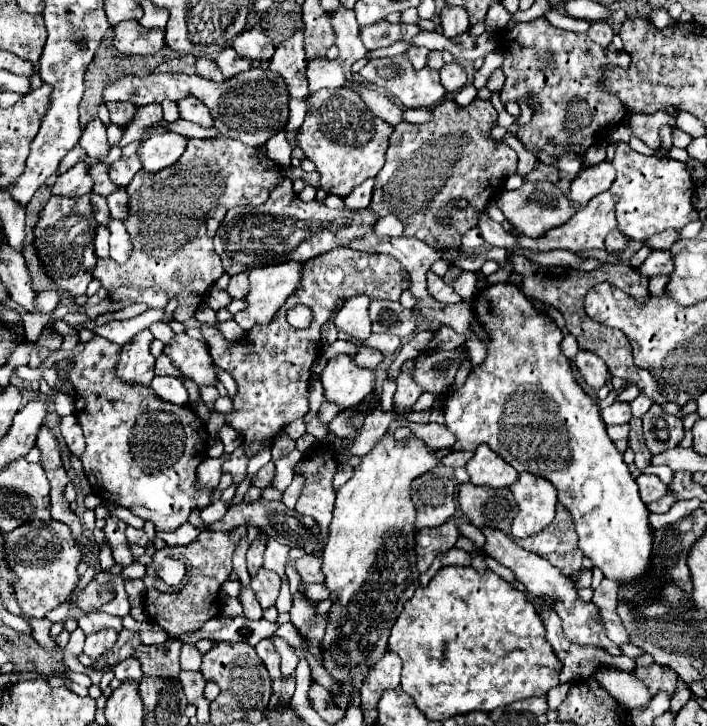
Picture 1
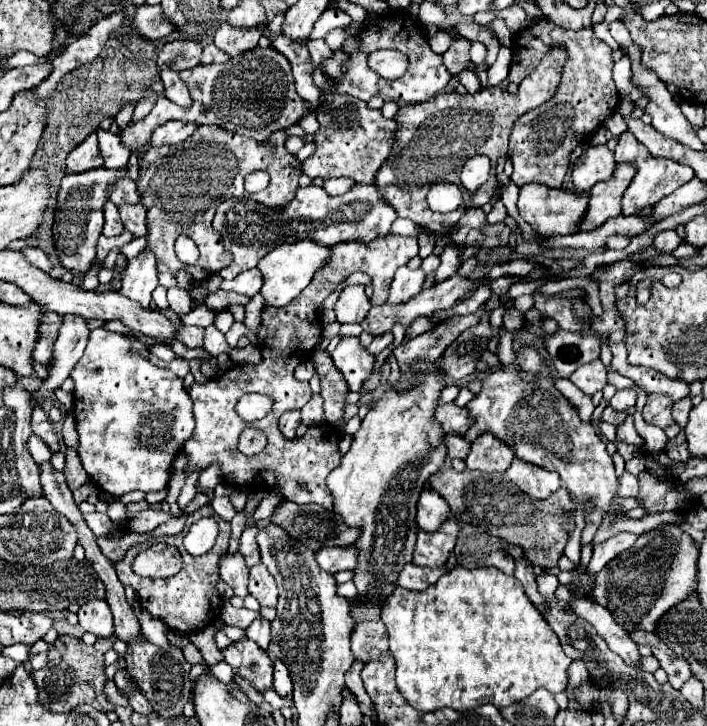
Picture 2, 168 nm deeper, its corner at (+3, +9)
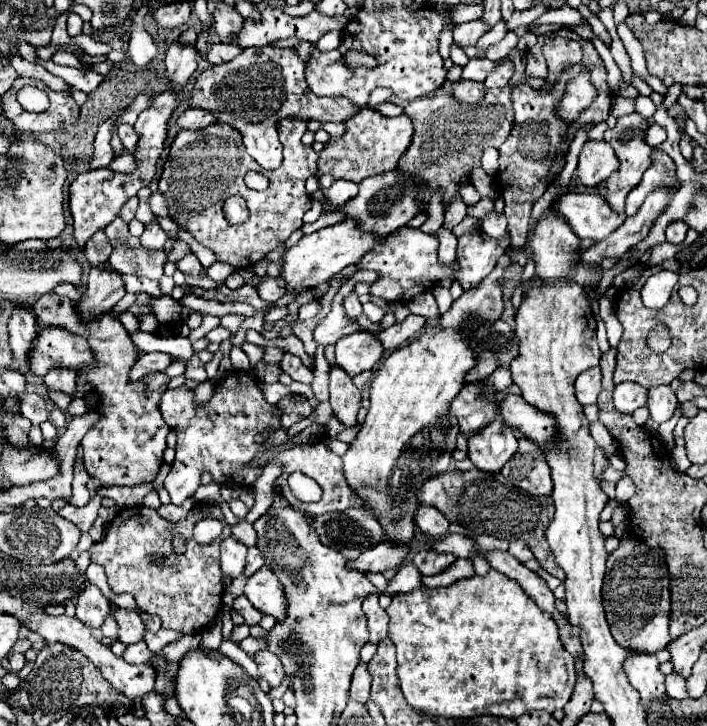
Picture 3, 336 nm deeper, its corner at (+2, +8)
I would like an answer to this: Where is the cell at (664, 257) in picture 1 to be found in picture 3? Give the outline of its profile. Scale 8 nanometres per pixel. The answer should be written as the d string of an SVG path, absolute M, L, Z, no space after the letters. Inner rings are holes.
M677 219L677 221L673 221L669 227L667 227L667 241L669 243L683 243L683 239L685 239L685 233L687 233L687 223L683 221L683 219Z

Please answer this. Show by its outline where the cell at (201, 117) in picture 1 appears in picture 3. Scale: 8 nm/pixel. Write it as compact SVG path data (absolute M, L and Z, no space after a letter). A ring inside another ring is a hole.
M173 41L173 45L169 47L165 55L165 65L171 85L175 85L175 89L183 91L185 85L189 83L189 77L195 73L197 69L195 55L197 51L193 45L181 45L179 41Z

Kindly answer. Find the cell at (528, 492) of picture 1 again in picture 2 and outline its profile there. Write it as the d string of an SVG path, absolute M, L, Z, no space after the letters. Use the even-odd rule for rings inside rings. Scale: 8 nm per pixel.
M514 460L512 466L506 470L506 476L530 498L546 500L560 488L560 480L556 472L546 472L534 464L526 464L522 460Z

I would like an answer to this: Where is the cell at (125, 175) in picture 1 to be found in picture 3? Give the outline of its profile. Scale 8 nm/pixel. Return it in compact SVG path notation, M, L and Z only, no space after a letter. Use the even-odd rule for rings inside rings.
M267 45L263 49L245 49L235 61L209 67L203 71L191 93L191 107L219 113L221 123L229 123L241 131L243 143L249 155L263 169L277 169L283 159L283 151L277 137L277 121L283 117L303 117L319 121L347 121L361 111L359 105L347 97L317 97L307 89L303 77L303 61L295 49L281 49Z

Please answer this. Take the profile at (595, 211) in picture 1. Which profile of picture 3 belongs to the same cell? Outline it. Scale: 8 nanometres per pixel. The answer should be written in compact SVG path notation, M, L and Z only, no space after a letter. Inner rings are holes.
M629 113L629 115L623 115L617 119L615 127L611 129L611 147L615 149L621 165L619 169L599 187L599 193L609 201L611 209L615 209L615 213L623 213L623 205L625 205L625 197L631 189L635 189L643 177L643 173L647 171L647 167L651 165L651 155L653 155L653 149L647 145L645 141L645 133L647 133L647 119L641 117L639 113Z

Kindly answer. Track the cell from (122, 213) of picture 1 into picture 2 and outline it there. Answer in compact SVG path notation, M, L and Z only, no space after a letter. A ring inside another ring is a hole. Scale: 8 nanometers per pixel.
M122 204L118 206L124 228L132 236L146 236L146 208L142 204Z

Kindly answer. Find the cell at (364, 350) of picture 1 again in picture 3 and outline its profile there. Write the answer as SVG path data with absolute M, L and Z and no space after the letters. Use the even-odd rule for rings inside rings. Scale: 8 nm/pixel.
M411 313L405 321L395 323L389 329L383 329L379 333L379 341L383 343L385 351L395 351L403 343L407 343L411 337L415 337L423 327L425 327L425 317Z

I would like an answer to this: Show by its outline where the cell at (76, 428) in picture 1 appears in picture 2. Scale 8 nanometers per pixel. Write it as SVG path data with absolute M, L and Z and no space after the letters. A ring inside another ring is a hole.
M66 448L66 472L64 474L66 474L68 486L72 490L76 490L76 488L80 488L80 486L84 486L88 482L88 474L82 468L78 452L74 448Z

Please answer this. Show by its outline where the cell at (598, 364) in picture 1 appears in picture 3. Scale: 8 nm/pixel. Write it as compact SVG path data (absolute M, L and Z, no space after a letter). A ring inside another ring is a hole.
M599 367L587 369L575 381L575 395L577 395L577 399L579 399L579 403L583 407L585 405L593 405L597 401L599 391L601 391L601 373L599 373Z

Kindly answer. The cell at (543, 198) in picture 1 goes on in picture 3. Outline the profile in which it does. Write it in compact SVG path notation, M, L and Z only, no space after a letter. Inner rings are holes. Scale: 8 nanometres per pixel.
M567 193L555 203L555 211L567 219L567 223L571 225L571 229L579 239L593 239L593 241L601 241L603 237L613 233L619 225L623 225L623 221L627 219L625 213L615 213L609 207L607 199L603 199L599 193Z

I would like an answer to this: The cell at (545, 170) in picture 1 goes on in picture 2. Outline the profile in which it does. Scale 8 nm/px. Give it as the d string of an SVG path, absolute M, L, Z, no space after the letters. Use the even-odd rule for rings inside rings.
M540 20L532 26L532 38L518 38L514 44L514 62L510 66L508 82L520 82L532 72L542 58L552 48L566 48L566 64L562 68L562 80L556 94L544 106L526 112L522 120L518 120L508 146L508 156L514 164L514 172L510 180L516 186L524 186L530 182L546 184L546 186L562 186L566 170L568 170L568 156L570 152L584 142L594 130L598 130L618 108L618 90L612 80L612 48L594 36L594 30L564 30L550 20ZM538 26L538 32L534 28ZM540 34L540 36L536 36ZM532 60L532 68L524 68L524 62Z

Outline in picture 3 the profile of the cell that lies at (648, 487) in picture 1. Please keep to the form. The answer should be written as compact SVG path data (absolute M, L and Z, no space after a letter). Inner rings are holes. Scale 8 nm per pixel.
M621 477L619 481L617 481L617 501L619 503L627 503L631 497L633 497L633 493L635 493L635 485L633 485L633 481L629 479L629 477Z

